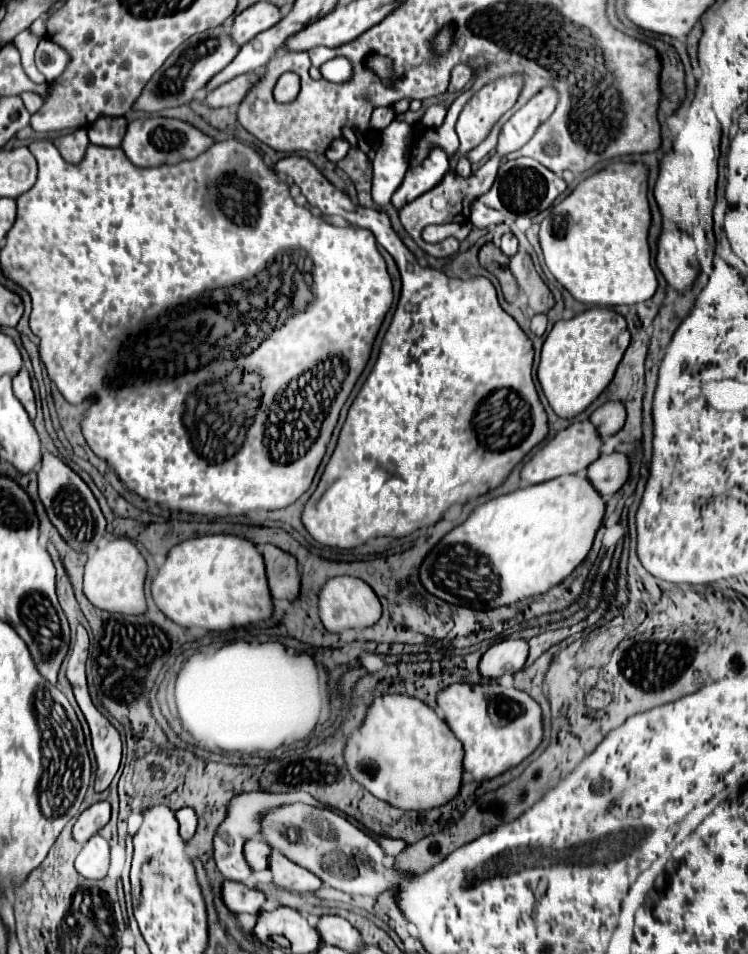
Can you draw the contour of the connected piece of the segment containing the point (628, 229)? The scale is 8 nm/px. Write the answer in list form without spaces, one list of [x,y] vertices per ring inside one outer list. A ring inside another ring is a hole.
[[[613,162],[581,180],[541,222],[545,264],[575,300],[589,306],[621,306],[649,300],[657,290],[647,242],[651,210],[647,202],[649,168],[641,162]]]

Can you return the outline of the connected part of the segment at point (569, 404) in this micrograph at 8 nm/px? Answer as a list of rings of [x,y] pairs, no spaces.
[[[589,308],[571,320],[555,322],[543,344],[537,368],[537,378],[555,414],[561,418],[575,418],[581,414],[609,386],[627,346],[627,322],[615,310]]]

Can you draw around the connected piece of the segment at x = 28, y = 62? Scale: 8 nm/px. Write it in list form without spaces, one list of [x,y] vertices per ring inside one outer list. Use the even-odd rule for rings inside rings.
[[[21,32],[15,36],[13,44],[17,46],[19,54],[21,54],[21,64],[23,64],[23,70],[25,74],[33,80],[33,82],[45,82],[45,78],[41,76],[41,72],[37,70],[35,62],[33,62],[33,54],[35,54],[35,48],[39,44],[39,38],[33,38],[33,34],[27,34],[27,32]]]

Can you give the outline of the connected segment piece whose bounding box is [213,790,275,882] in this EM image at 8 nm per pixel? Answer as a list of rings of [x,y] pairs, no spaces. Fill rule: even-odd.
[[[241,792],[237,796],[233,796],[229,800],[229,810],[227,810],[227,816],[225,816],[225,822],[221,822],[221,826],[217,828],[215,832],[215,838],[213,838],[213,860],[221,872],[221,876],[225,880],[235,880],[235,882],[245,882],[251,874],[251,868],[247,866],[245,862],[245,856],[243,856],[243,844],[247,840],[245,834],[249,834],[249,830],[255,830],[255,822],[257,822],[257,816],[259,812],[271,808],[269,804],[261,804],[259,800],[269,800],[269,798],[275,798],[273,792]]]

